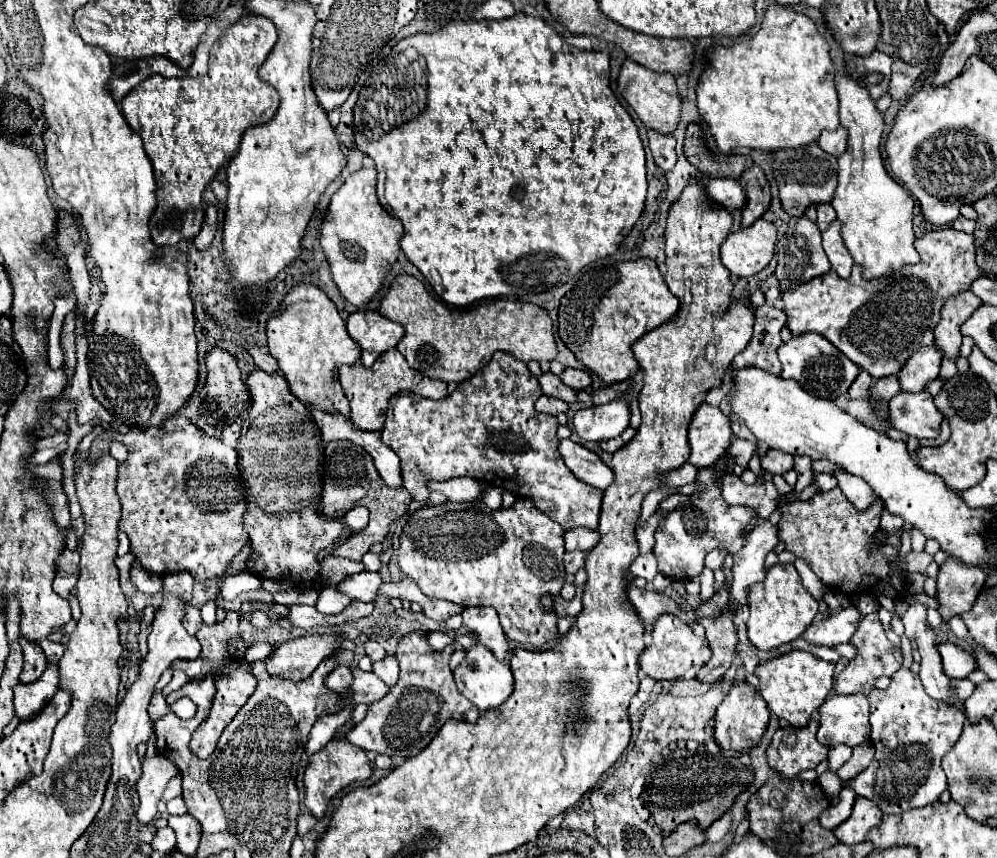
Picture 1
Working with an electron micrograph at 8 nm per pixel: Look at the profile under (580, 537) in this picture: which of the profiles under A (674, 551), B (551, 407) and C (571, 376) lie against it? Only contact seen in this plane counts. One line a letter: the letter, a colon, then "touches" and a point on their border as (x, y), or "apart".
A: apart
B: apart
C: apart

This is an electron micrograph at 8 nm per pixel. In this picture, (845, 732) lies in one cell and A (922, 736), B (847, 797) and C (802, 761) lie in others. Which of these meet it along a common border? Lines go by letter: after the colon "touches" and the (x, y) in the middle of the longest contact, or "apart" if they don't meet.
A: touches (868, 718)
B: apart
C: touches (817, 737)

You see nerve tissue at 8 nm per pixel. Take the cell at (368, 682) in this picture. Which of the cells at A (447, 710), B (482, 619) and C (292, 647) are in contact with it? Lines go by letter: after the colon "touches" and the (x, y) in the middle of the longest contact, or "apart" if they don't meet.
A: touches (381, 698)
B: apart
C: apart

